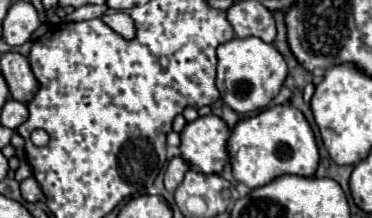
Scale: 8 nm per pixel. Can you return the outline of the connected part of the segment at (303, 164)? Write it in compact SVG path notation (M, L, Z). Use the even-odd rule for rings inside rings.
M289 103L275 105L259 115L241 119L231 131L227 145L233 177L249 189L267 185L281 175L313 177L319 165L319 149L313 131L303 113Z

